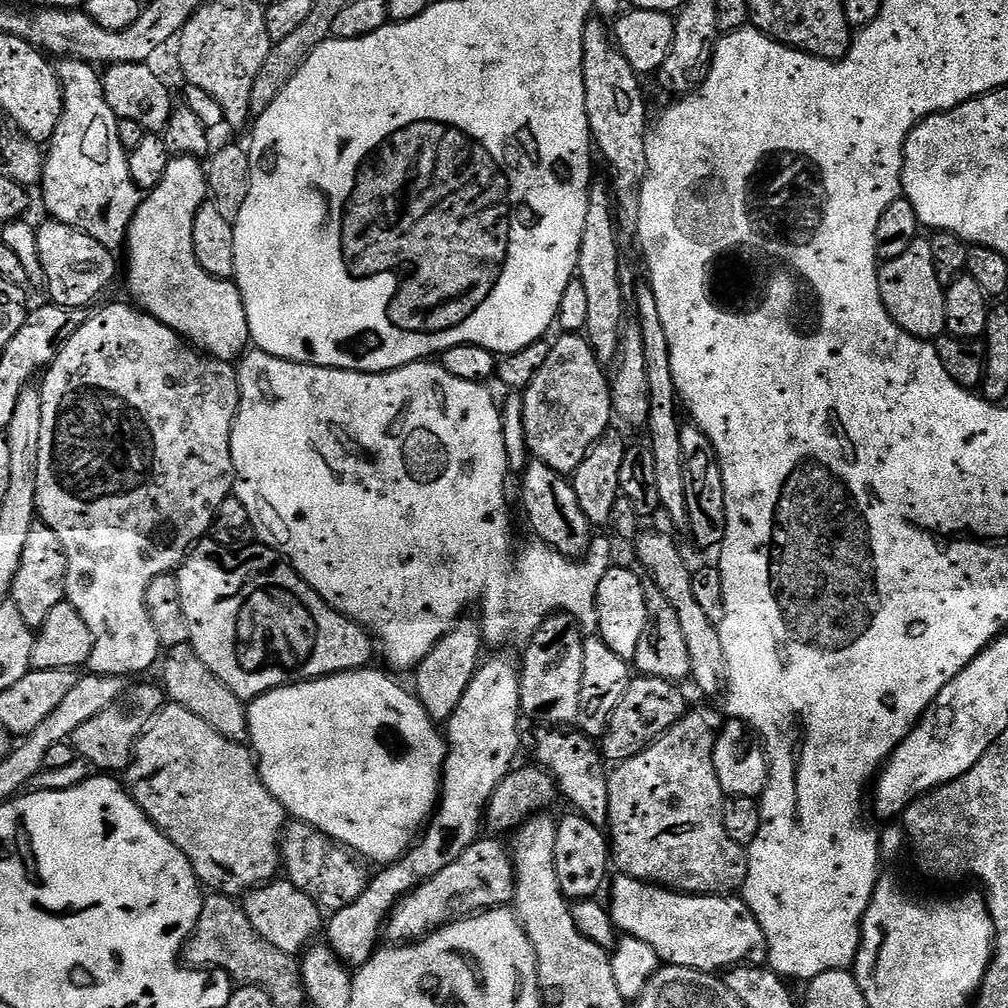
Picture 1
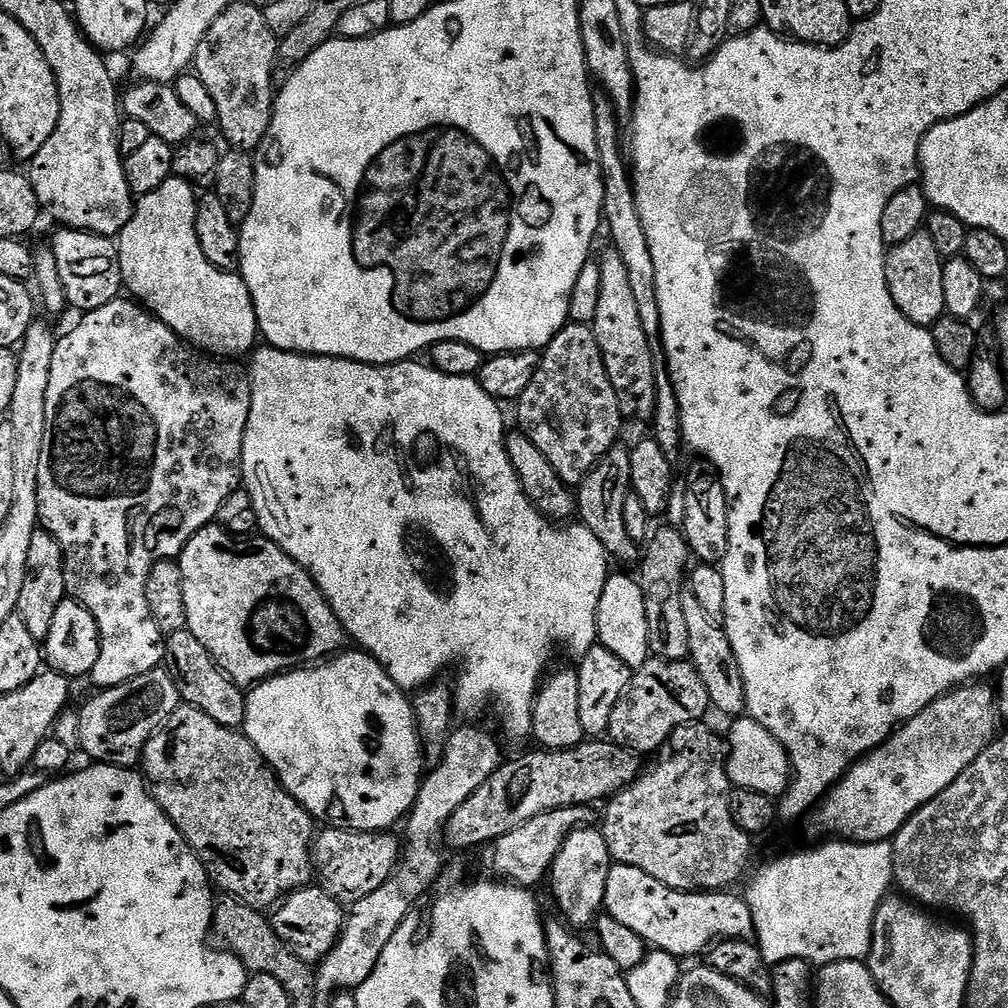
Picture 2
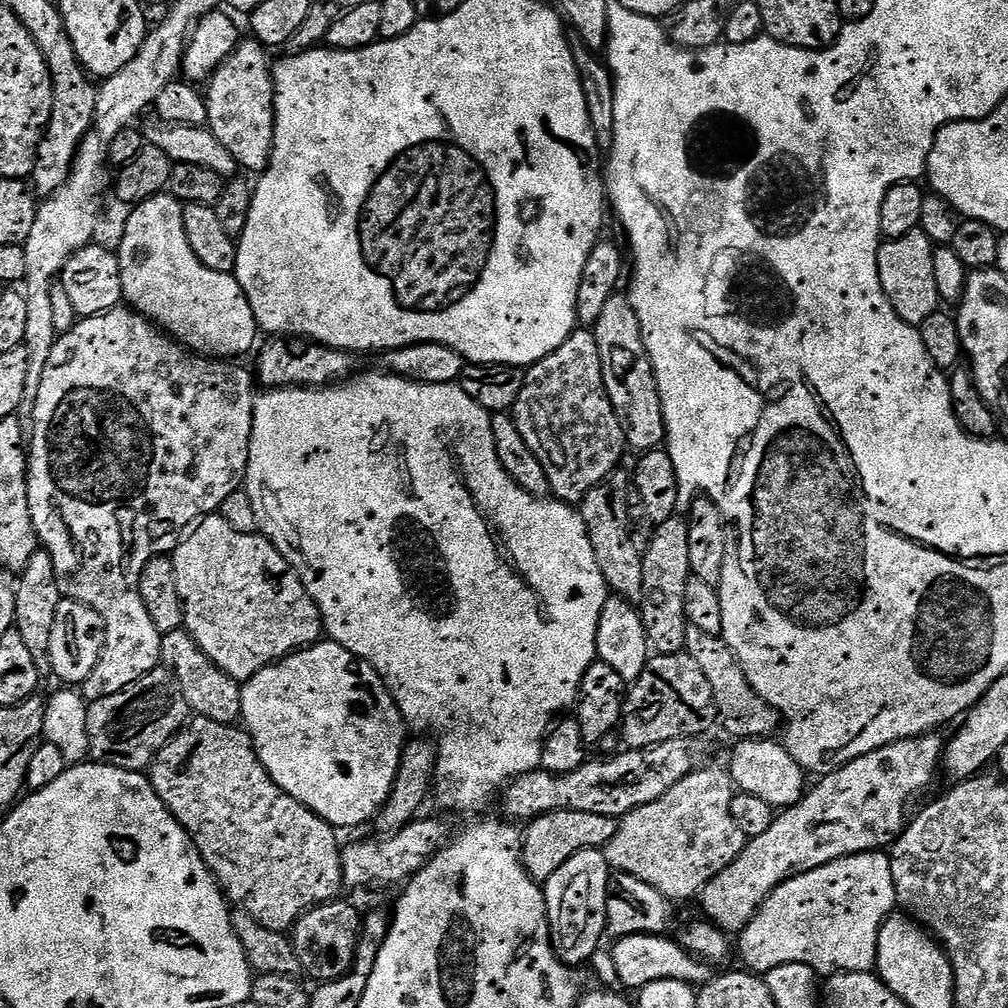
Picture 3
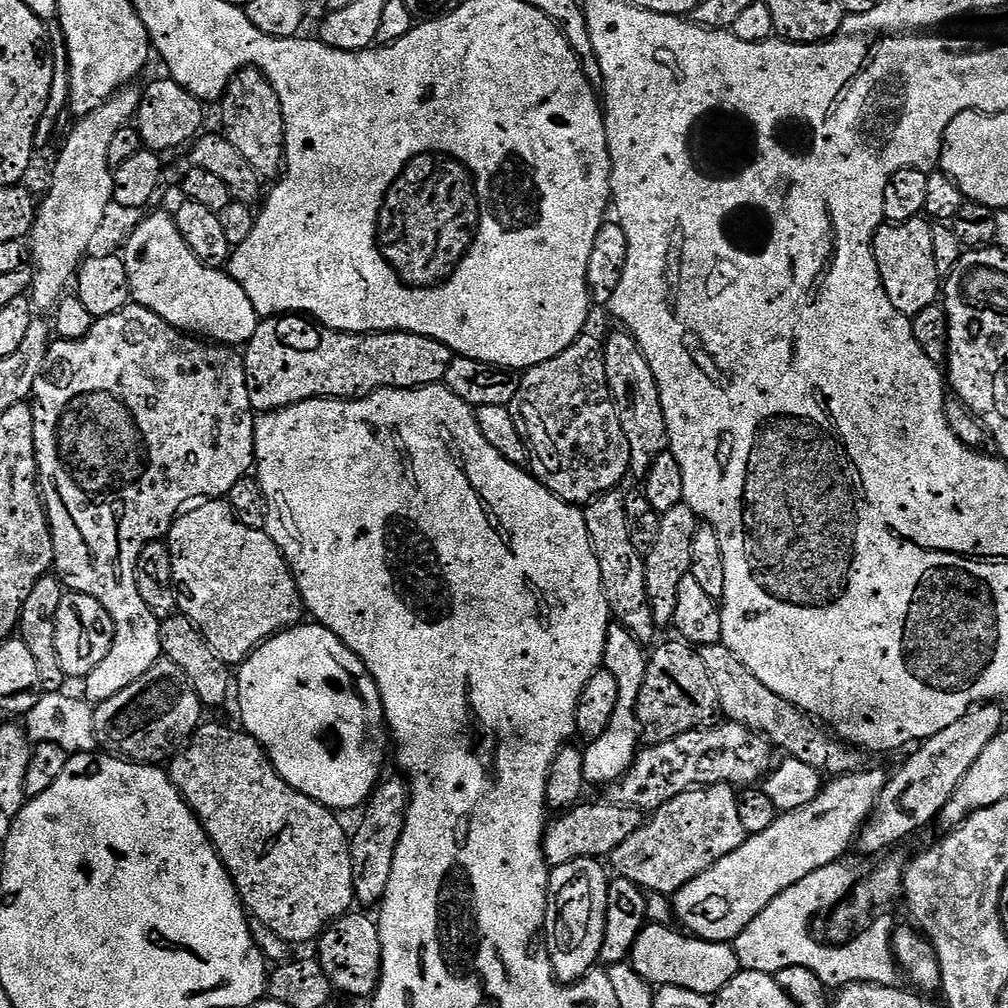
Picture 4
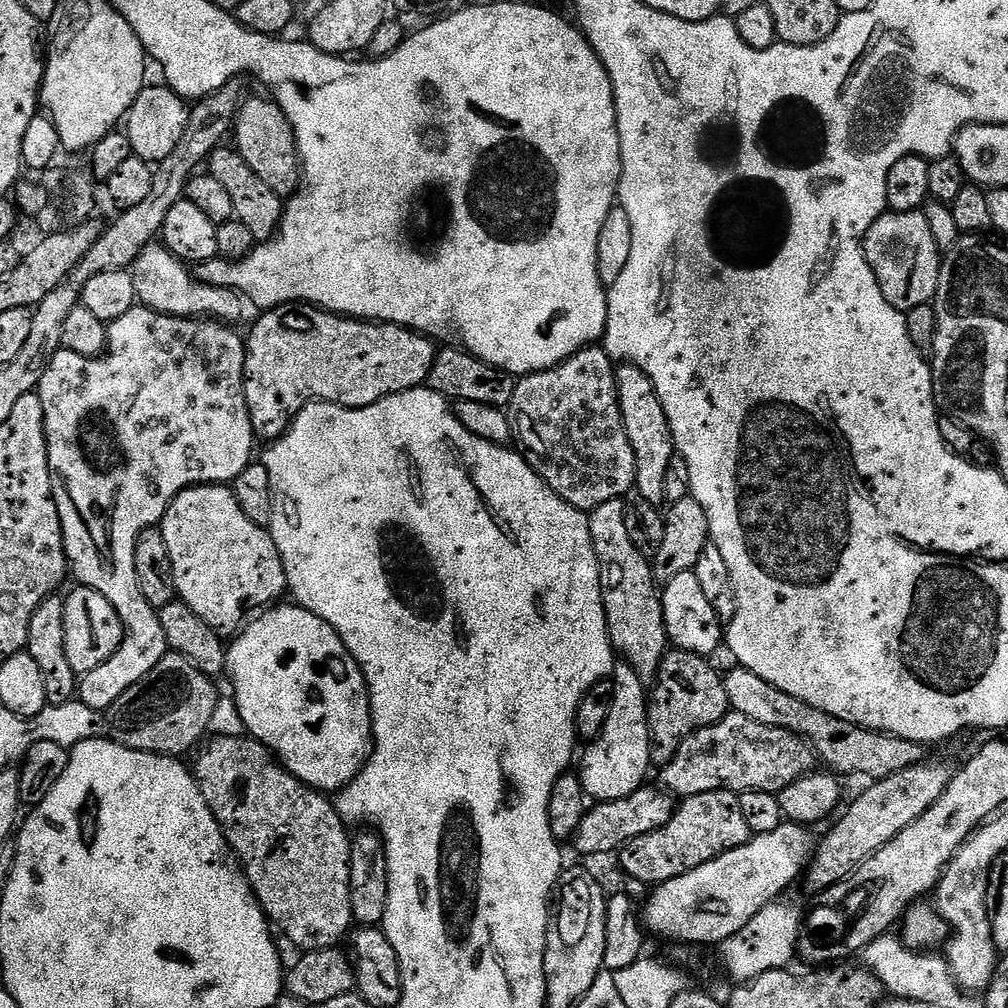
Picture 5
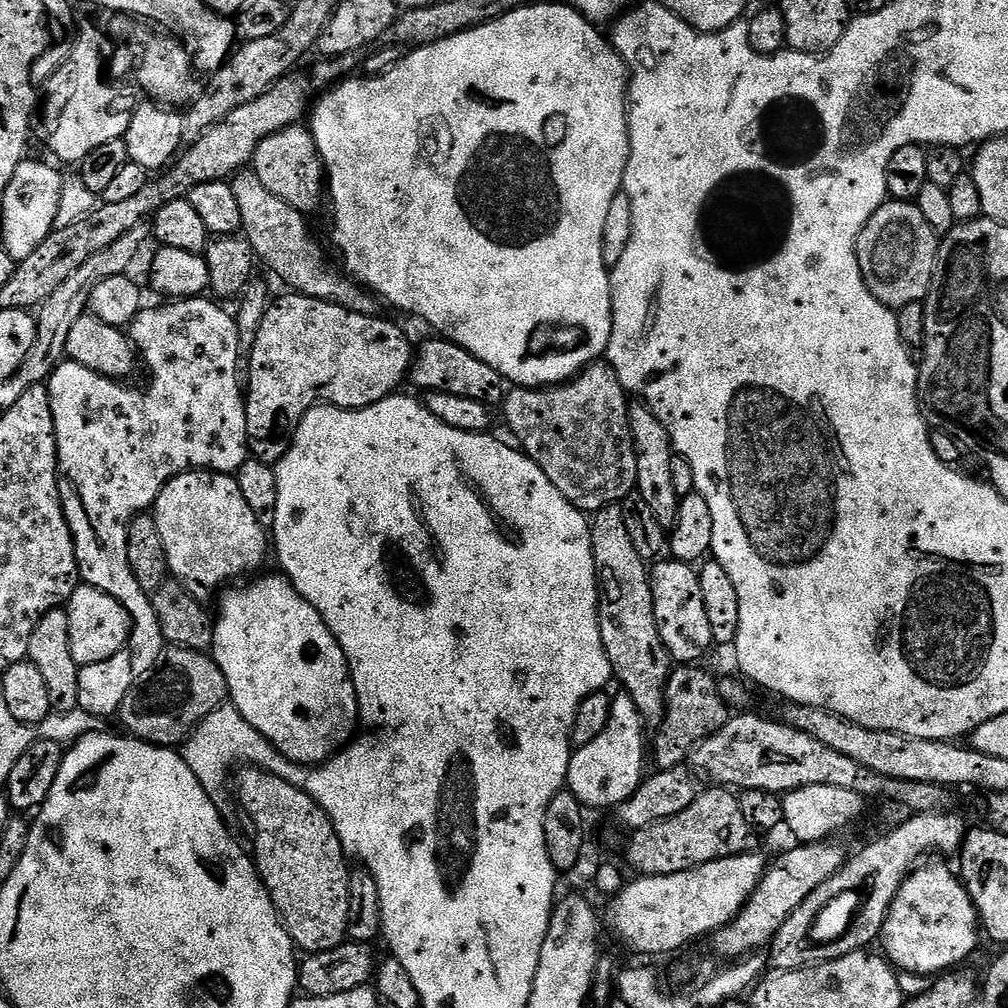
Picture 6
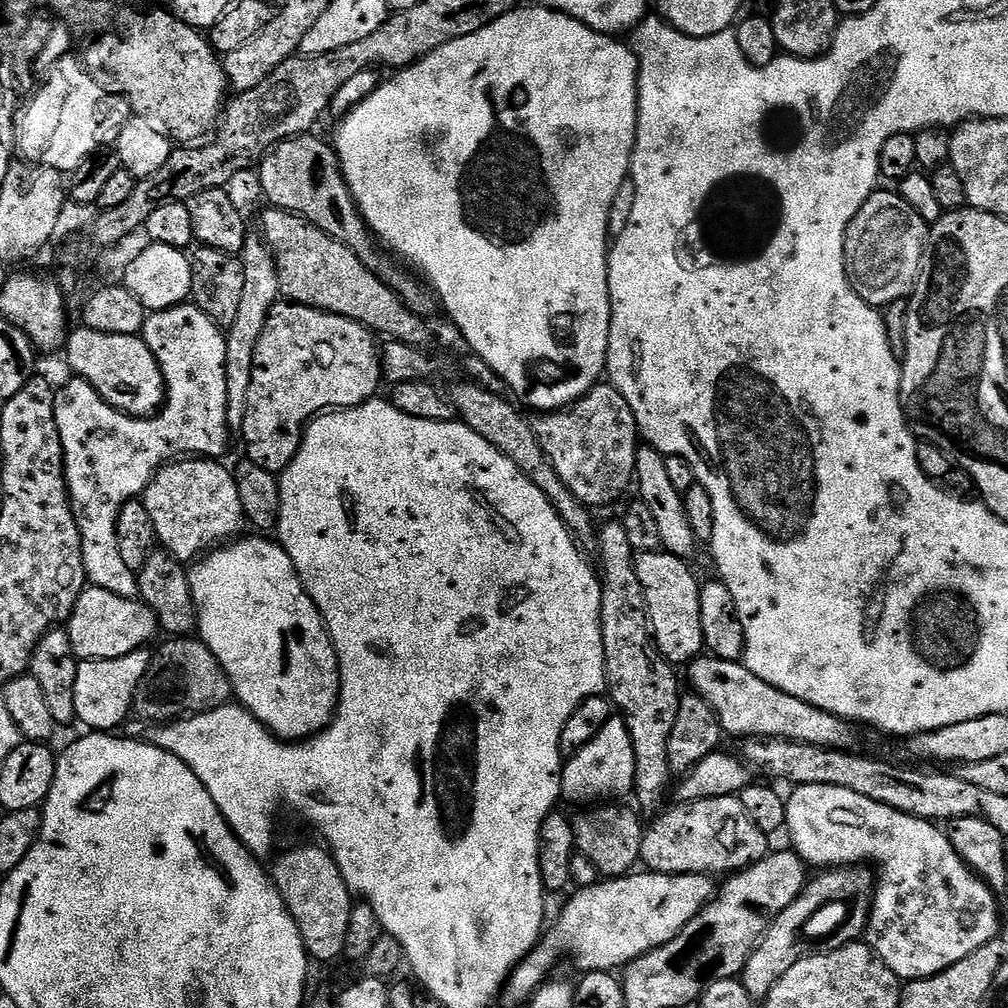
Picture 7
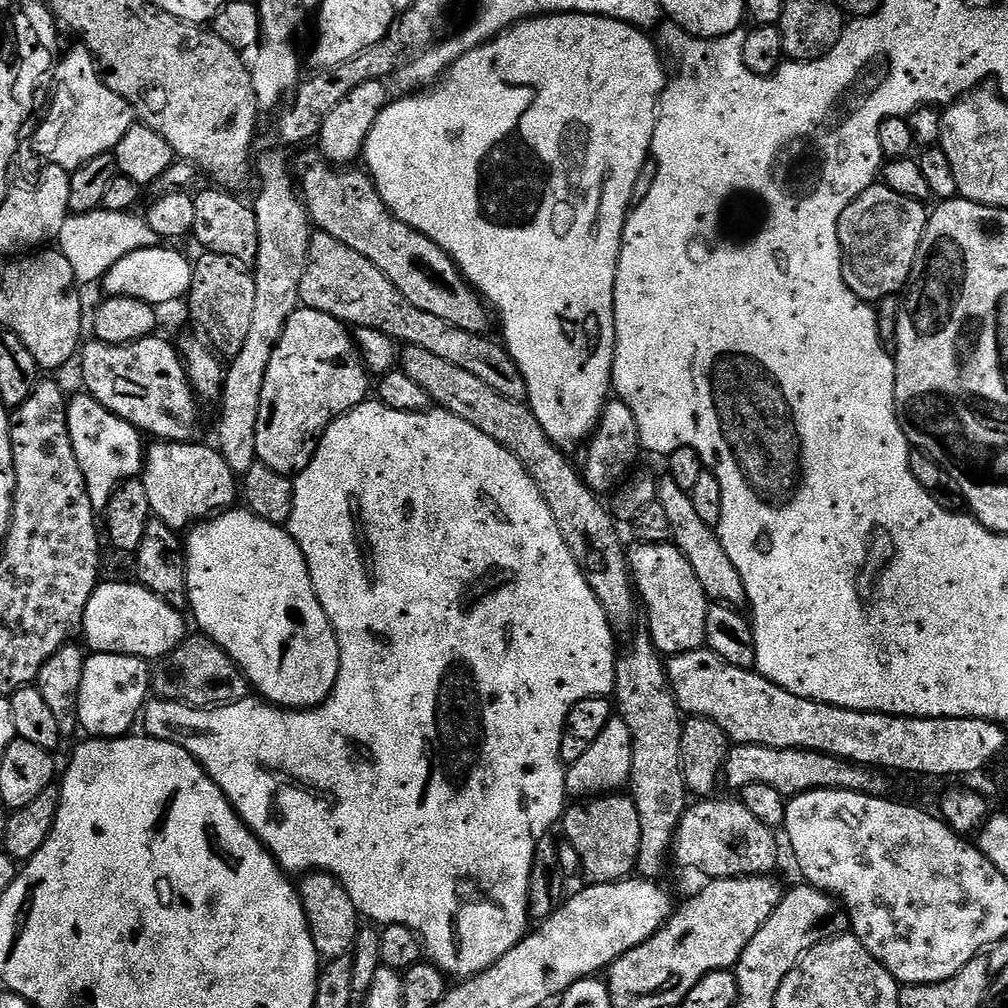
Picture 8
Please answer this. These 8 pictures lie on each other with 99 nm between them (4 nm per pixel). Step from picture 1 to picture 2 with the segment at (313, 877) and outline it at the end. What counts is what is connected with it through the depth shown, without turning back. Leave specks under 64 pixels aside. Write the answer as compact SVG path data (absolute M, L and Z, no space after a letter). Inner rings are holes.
M324 826L315 833L310 845L312 863L319 887L325 888L342 906L357 904L366 894L374 894L392 876L402 851L401 837L391 831L355 832L343 826Z

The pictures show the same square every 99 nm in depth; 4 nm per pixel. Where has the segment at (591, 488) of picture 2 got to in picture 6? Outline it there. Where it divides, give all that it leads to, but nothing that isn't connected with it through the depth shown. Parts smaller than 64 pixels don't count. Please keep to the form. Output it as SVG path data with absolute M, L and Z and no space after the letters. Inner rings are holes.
M611 504L591 517L592 553L598 573L600 590L600 629L602 630L602 646L606 650L606 658L610 658L613 677L618 681L623 691L634 698L634 706L638 706L638 714L645 725L656 726L664 719L664 691L668 678L674 671L674 661L668 655L668 647L658 634L658 622L654 614L654 598L652 597L652 582L650 568L634 548L629 531L623 517L620 504Z

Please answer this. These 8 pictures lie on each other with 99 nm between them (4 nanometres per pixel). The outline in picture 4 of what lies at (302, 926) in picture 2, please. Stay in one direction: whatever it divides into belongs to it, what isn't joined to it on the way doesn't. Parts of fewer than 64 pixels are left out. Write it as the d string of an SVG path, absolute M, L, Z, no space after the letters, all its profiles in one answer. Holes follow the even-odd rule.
M360 910L347 912L339 920L332 921L318 937L320 944L320 953L318 959L326 978L332 983L333 989L337 993L345 992L348 996L371 997L380 984L380 971L382 970L382 942L380 941L380 930L375 919L363 916Z

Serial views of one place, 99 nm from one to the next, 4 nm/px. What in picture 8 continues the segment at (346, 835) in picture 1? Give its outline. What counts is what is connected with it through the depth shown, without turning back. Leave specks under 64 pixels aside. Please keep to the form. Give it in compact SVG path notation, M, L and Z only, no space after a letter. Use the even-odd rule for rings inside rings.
M233 506L193 527L186 536L186 559L188 561L188 591L186 593L187 603L192 604L192 612L196 615L196 624L201 633L210 637L222 651L231 658L248 679L249 685L256 688L261 697L270 704L281 708L303 710L305 708L317 708L322 701L334 690L334 682L338 682L338 670L340 669L340 647L336 631L332 629L330 618L326 610L322 610L322 602L318 602L318 594L312 585L310 570L306 566L306 558L294 542L294 538L288 533L287 527L271 524L254 513L248 511L244 506Z

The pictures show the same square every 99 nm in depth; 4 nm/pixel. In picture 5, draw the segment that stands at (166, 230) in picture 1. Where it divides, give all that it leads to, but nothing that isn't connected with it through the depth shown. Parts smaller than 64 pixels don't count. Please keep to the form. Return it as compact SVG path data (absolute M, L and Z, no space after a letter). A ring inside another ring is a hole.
M151 244L136 259L131 268L135 282L137 299L147 308L168 316L189 318L213 318L222 322L236 322L244 307L241 297L231 289L211 287L201 283L187 268L162 244Z

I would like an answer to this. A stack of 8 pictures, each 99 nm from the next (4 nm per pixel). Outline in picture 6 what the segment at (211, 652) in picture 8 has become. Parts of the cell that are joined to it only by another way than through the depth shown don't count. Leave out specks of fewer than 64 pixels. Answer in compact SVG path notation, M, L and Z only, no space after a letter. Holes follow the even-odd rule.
M166 646L151 670L141 676L126 694L118 720L135 739L160 747L180 746L196 725L227 700L226 678L211 655L189 648Z

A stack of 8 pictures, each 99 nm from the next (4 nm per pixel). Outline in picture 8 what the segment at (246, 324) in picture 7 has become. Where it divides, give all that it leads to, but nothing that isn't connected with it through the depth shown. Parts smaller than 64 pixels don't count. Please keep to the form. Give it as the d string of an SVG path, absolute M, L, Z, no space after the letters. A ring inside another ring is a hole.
M264 156L258 160L260 193L254 199L258 218L258 254L254 261L256 293L254 318L250 321L250 335L246 346L231 357L224 373L224 386L218 401L220 407L220 453L226 458L230 470L243 478L250 466L258 463L258 406L262 406L262 382L266 382L266 368L270 354L282 338L282 330L300 303L302 274L308 269L308 255L312 245L314 225L308 215L301 193L292 185L292 172L284 156Z

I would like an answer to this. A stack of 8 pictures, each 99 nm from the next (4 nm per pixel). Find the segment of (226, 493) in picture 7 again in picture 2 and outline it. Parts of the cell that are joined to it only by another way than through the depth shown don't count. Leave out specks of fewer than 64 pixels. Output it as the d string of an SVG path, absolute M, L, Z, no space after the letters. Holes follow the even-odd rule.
M213 522L207 524L202 530L198 530L198 534L194 534L190 538L190 542L186 542L186 546L181 550L178 557L180 573L182 574L182 594L186 602L187 631L192 632L194 638L198 638L198 642L202 642L202 646L206 646L206 650L212 655L212 661L238 686L245 686L244 684L255 686L260 681L267 680L269 676L278 676L282 672L287 672L301 666L312 666L317 662L323 662L337 655L345 647L343 644L344 640L346 641L346 633L343 626L338 622L334 610L329 606L328 599L321 594L318 586L308 577L303 566L296 564L294 558L287 556L276 545L275 540L267 538L259 538L260 540L240 539L244 538L237 538L233 533Z

